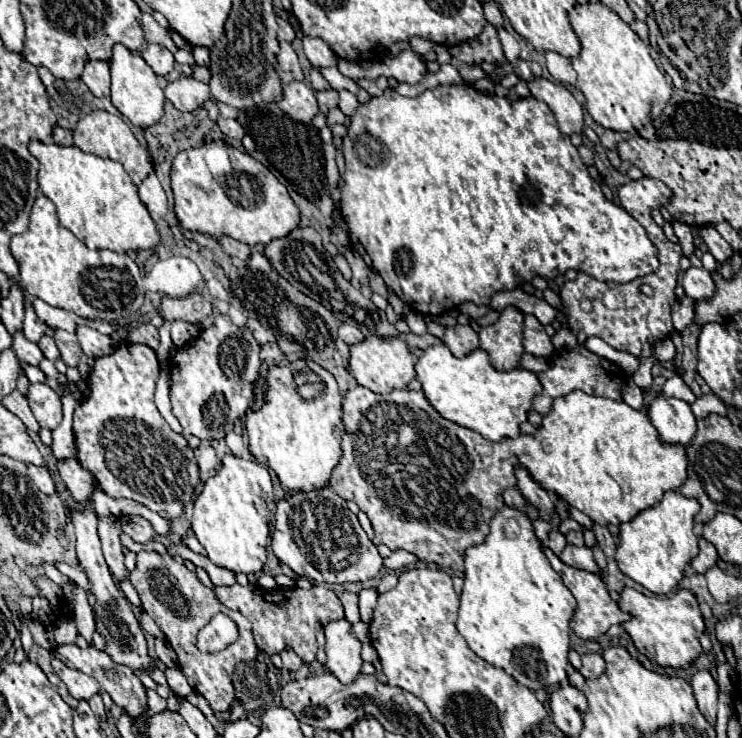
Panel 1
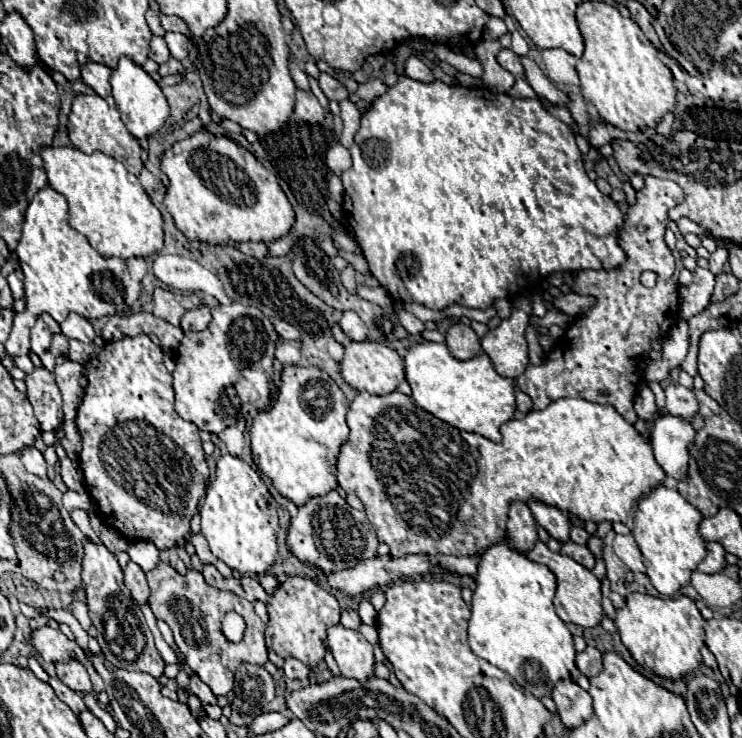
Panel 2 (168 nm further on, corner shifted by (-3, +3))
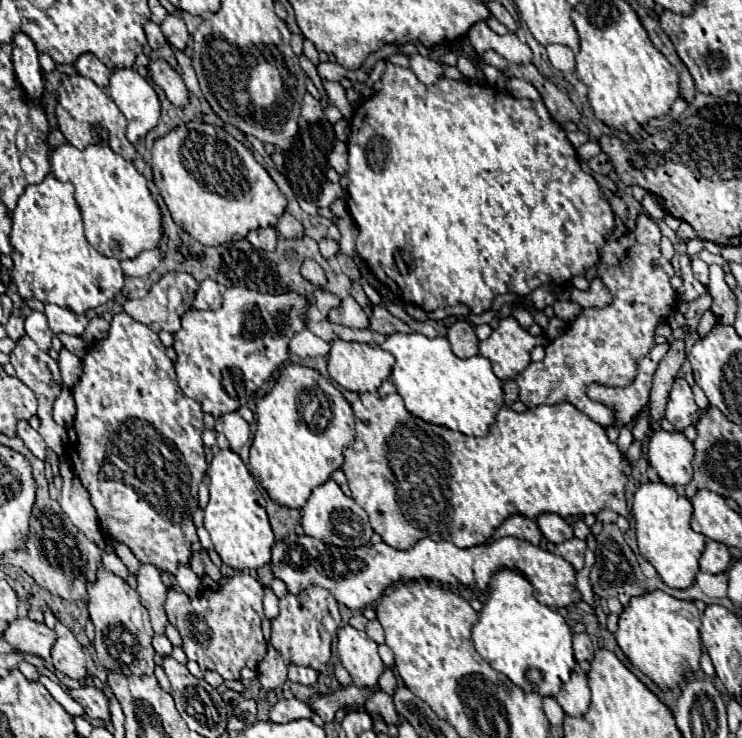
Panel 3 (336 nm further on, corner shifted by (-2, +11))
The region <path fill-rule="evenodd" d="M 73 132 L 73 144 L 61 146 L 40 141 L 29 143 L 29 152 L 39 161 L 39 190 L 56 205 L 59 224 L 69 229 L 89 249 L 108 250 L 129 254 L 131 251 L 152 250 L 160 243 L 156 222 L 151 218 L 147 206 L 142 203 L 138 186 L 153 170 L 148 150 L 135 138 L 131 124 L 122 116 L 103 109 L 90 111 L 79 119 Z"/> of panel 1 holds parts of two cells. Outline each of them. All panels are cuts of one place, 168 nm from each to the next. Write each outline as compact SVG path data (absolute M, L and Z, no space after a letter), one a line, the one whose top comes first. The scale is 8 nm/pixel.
M103 109L90 111L79 119L73 132L73 144L83 153L97 155L97 157L109 158L123 165L127 174L135 185L141 184L143 179L153 170L148 150L145 145L135 138L131 124L122 116L118 116Z
M33 140L28 148L40 164L39 190L55 203L59 224L89 249L129 254L158 246L160 236L156 222L142 203L138 185L133 183L123 165L109 158L83 153L74 144L61 146Z

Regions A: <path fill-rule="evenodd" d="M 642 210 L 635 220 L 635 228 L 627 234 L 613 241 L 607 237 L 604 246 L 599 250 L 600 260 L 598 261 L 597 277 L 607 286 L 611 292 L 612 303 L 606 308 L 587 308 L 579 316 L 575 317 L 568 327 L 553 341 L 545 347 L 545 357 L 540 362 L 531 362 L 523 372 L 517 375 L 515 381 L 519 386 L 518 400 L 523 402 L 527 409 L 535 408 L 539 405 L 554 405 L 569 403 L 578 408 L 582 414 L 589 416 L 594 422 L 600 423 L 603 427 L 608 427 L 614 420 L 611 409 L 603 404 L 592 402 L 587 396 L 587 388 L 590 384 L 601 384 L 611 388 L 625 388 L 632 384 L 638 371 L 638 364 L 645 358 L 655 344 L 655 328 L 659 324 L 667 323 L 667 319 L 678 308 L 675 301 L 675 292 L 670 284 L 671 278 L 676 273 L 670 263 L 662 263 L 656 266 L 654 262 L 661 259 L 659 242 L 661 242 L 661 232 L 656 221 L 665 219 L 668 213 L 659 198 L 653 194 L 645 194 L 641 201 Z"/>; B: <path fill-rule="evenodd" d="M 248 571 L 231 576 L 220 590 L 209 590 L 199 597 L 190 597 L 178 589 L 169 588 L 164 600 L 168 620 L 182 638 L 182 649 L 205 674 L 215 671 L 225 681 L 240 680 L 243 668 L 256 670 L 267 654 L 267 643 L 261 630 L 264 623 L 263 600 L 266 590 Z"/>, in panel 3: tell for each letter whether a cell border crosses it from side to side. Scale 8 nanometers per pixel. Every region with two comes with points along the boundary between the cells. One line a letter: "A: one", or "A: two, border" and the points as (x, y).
A: one
B: one

